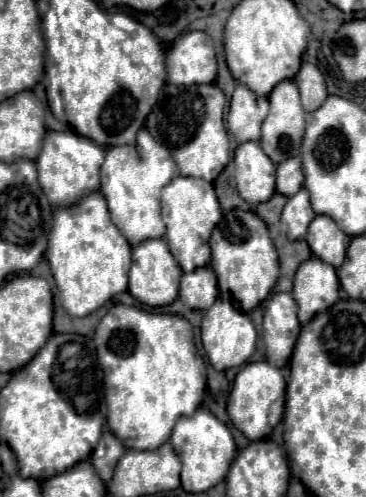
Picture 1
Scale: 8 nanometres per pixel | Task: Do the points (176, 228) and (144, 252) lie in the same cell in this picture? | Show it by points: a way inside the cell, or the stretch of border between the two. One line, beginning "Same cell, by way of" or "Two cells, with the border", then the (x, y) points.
Two cells, with the border (164, 238), (176, 262), (181, 266), (182, 272)

